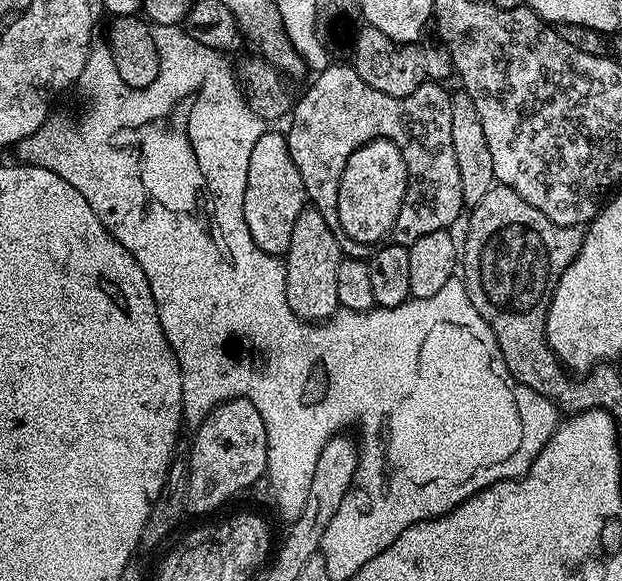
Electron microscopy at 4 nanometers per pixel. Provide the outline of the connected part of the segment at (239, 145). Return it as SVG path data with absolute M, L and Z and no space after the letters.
M182 25L155 26L155 47L159 57L157 80L140 90L134 90L121 76L115 67L115 57L111 55L110 45L92 45L87 52L87 63L81 72L78 85L83 86L83 94L91 98L91 107L83 114L80 122L70 122L67 118L52 117L33 136L21 140L17 144L18 161L28 166L49 168L61 176L61 180L69 180L85 200L89 200L89 208L97 212L101 224L117 239L126 250L141 264L141 272L149 280L149 288L153 292L153 300L157 304L157 312L161 320L161 328L166 332L171 350L177 356L177 364L181 368L181 388L183 389L183 421L198 424L212 414L222 402L234 398L244 398L261 412L261 420L265 420L267 433L267 472L266 481L271 481L271 490L275 493L275 506L287 524L301 516L301 508L305 508L305 500L309 496L309 484L313 484L313 468L317 468L317 456L321 456L321 448L329 439L340 433L343 426L351 426L356 422L363 429L361 446L365 458L371 463L364 465L361 475L356 477L353 487L348 491L349 497L357 504L367 504L367 514L371 514L371 522L381 524L385 532L397 540L405 528L430 518L442 518L454 506L459 506L466 498L480 494L486 486L504 482L510 478L521 478L527 469L537 460L541 448L553 436L561 421L561 411L556 403L550 402L545 396L533 392L531 386L524 382L516 382L509 372L505 360L501 356L501 348L481 312L473 308L467 295L467 288L458 277L447 281L441 292L436 292L428 298L408 298L400 306L390 308L372 308L369 310L344 310L331 315L326 320L304 320L295 313L295 309L287 299L287 268L282 257L266 254L257 246L249 224L245 222L243 197L249 172L249 155L253 152L253 144L265 132L265 123L249 108L244 91L237 81L237 74L231 71L227 63L226 53L201 44Z

